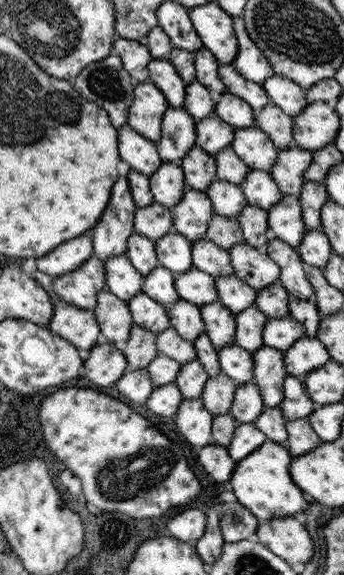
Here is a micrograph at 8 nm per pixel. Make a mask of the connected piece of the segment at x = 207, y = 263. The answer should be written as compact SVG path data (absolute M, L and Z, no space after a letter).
M206 238L191 242L191 261L194 268L212 278L233 275L227 250L218 248Z

